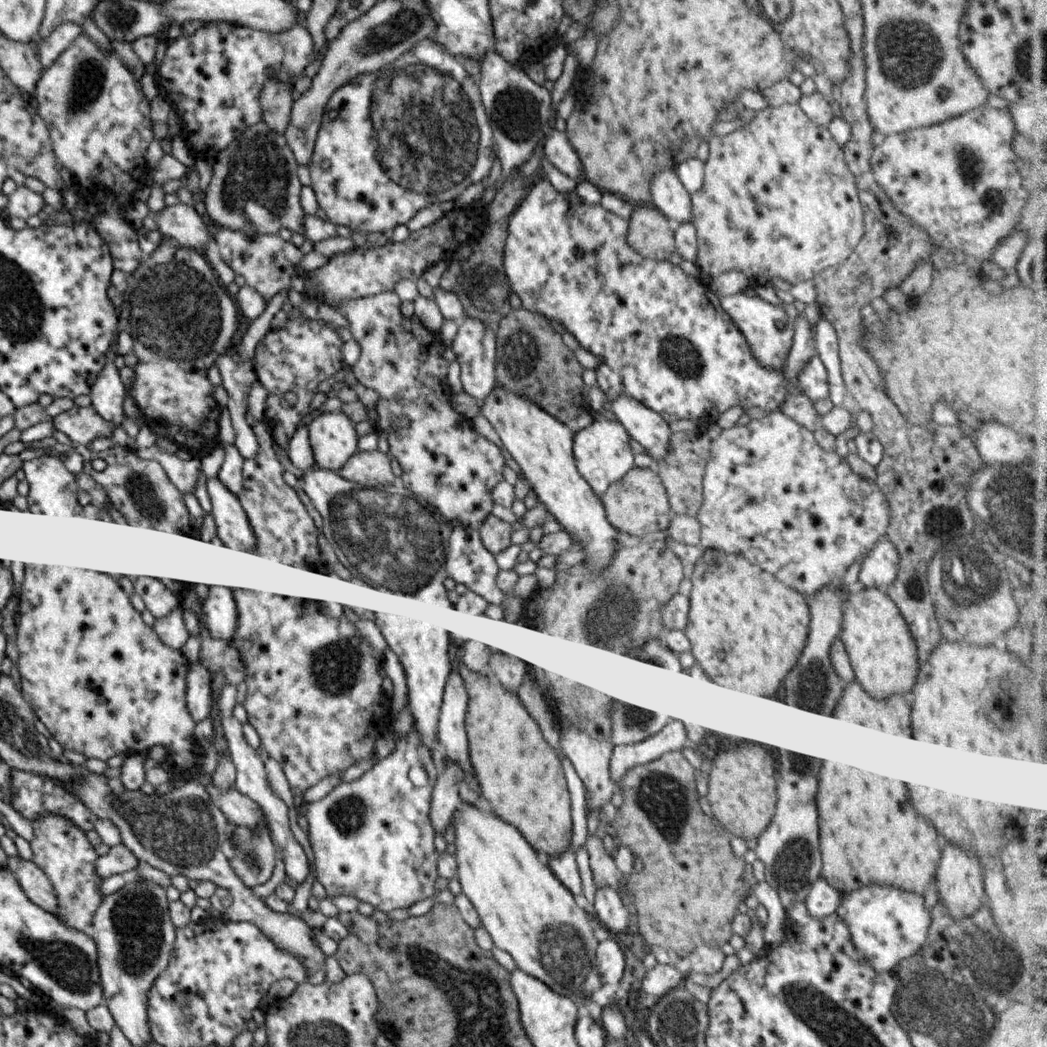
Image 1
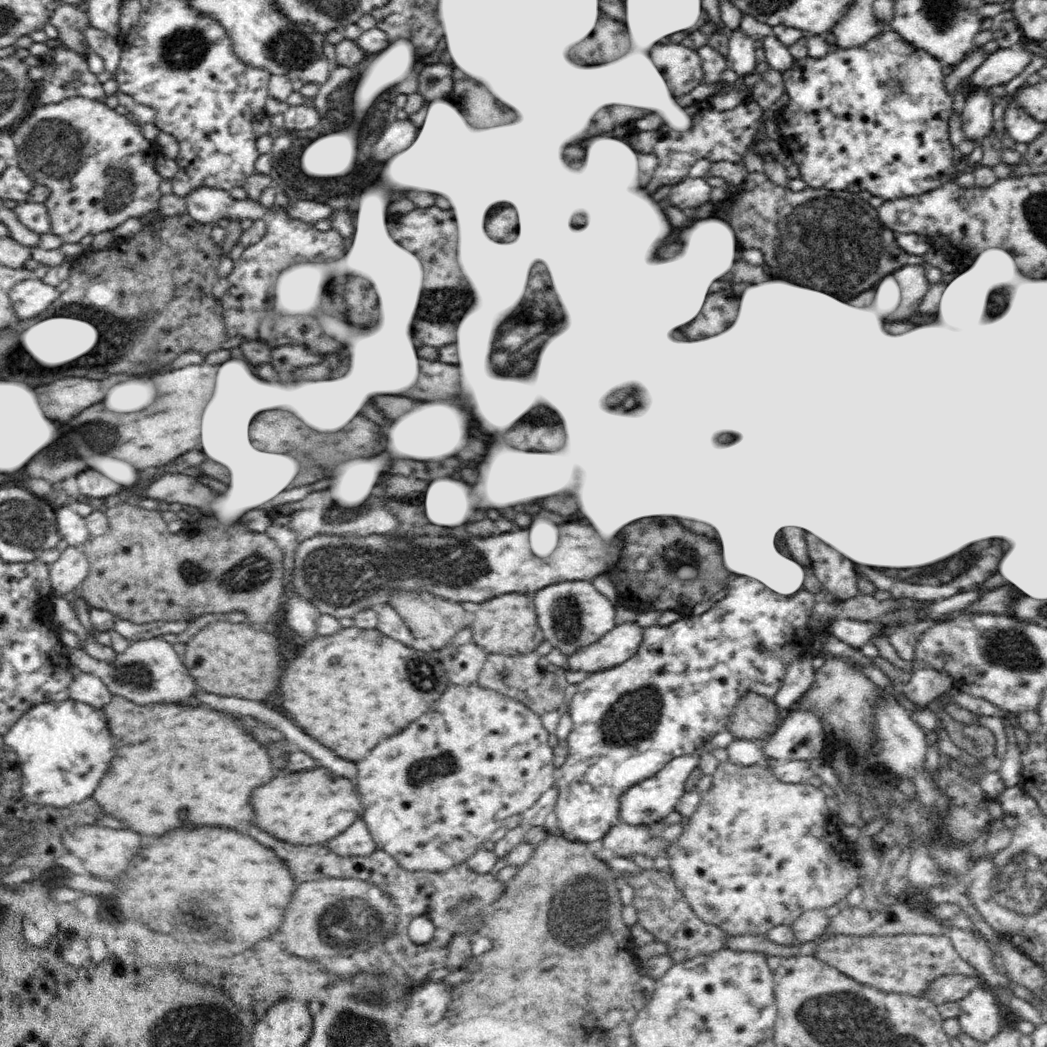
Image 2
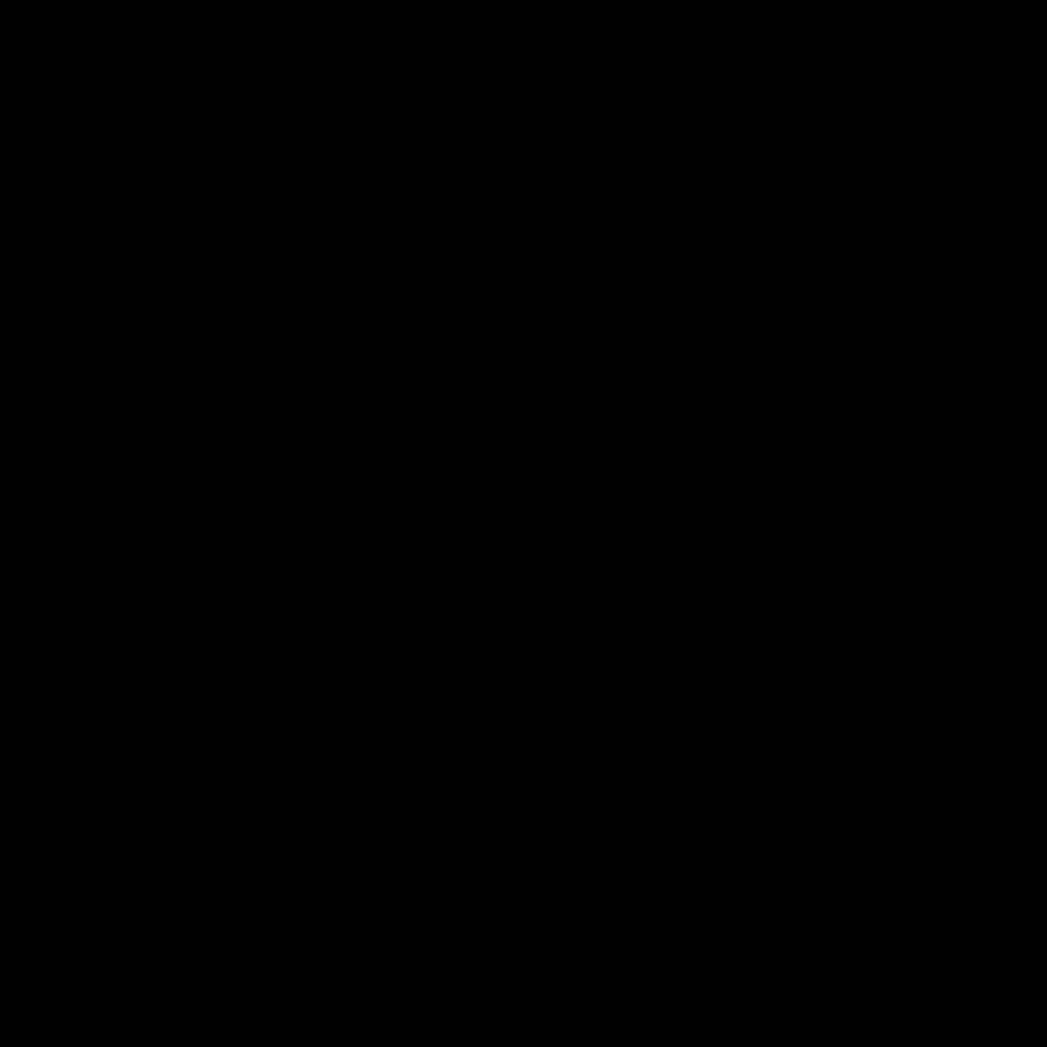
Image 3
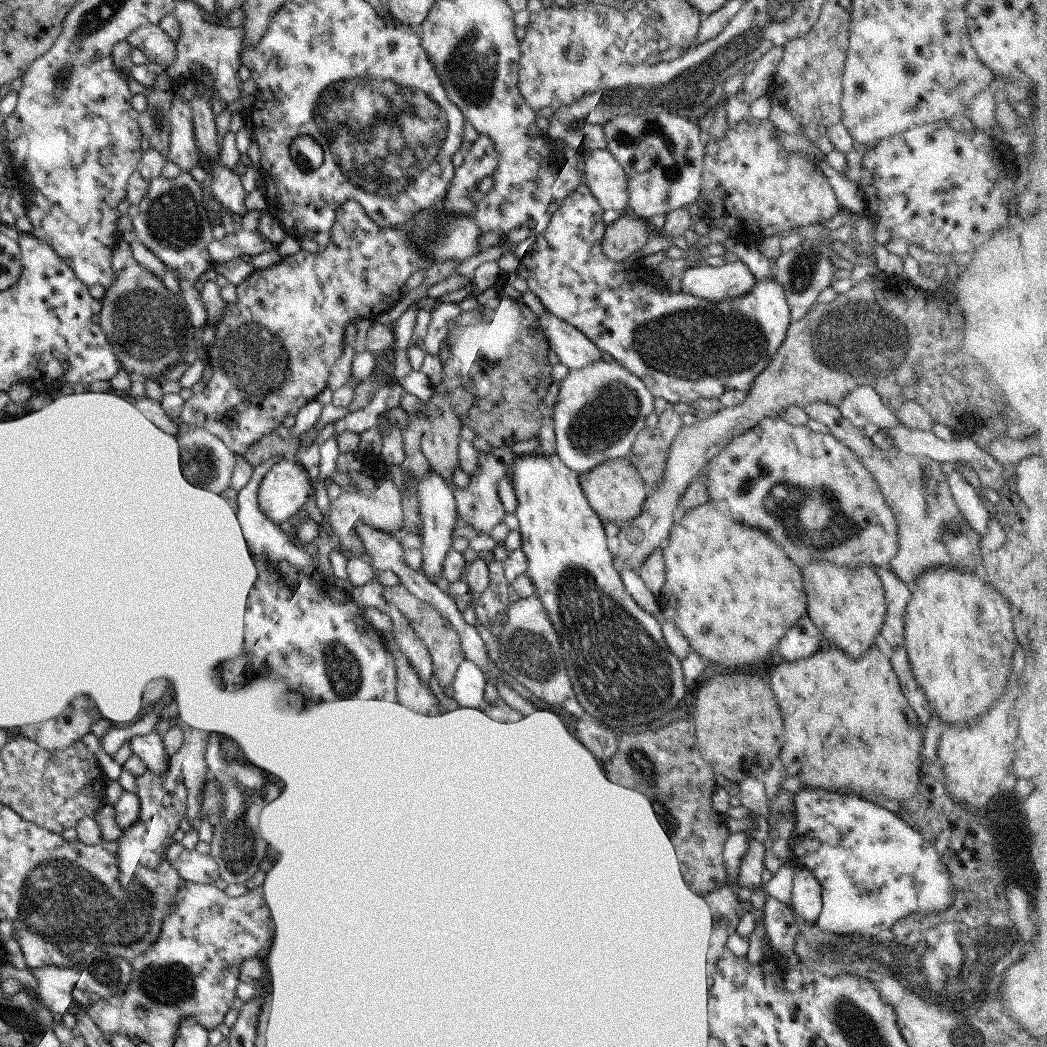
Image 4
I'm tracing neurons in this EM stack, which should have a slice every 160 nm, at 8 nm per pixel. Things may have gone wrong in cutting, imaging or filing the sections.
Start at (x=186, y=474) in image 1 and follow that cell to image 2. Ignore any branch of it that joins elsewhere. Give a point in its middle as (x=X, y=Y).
(x=694, y=193)

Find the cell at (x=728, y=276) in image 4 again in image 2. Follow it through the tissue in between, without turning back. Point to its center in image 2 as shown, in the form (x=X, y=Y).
(x=648, y=802)

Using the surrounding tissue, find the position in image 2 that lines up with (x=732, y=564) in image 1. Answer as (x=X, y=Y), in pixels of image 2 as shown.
(x=409, y=702)

